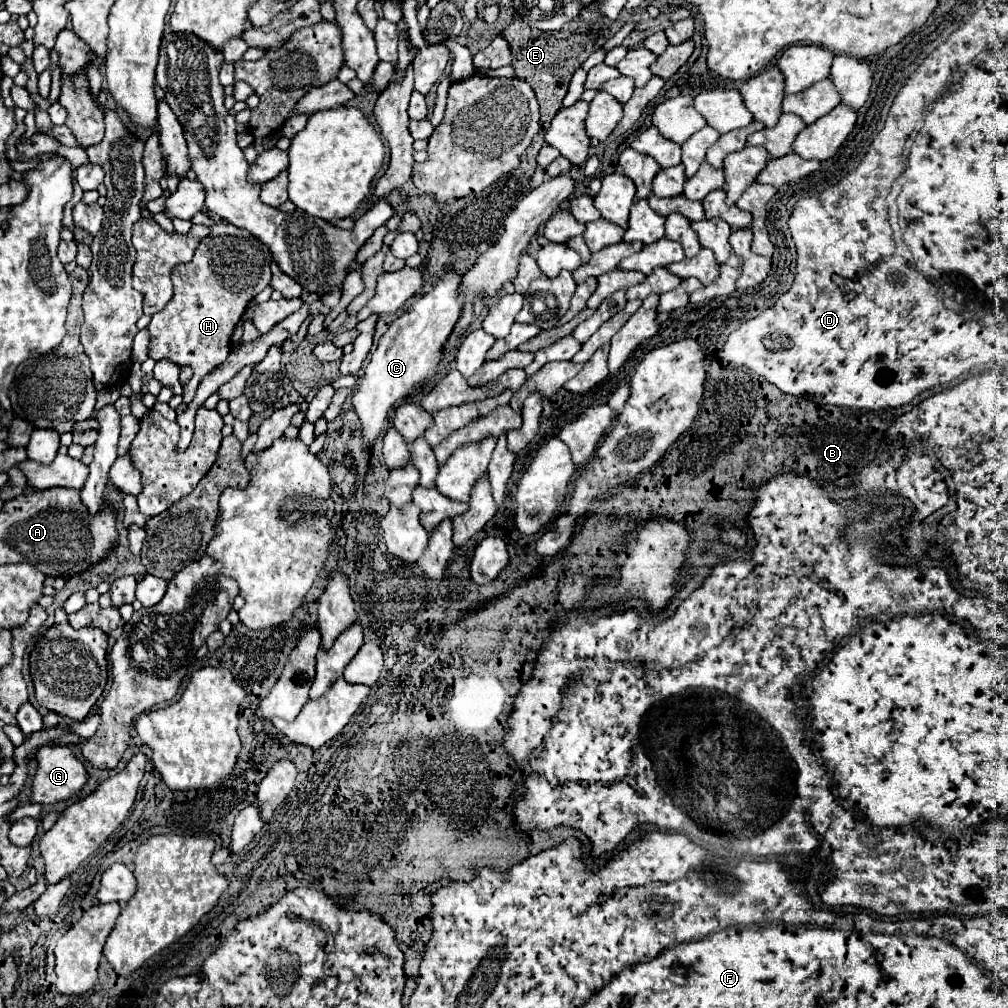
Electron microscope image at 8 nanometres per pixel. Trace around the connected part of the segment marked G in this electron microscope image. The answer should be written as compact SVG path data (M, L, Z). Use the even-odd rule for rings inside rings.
M42 746L36 760L38 770L32 778L32 794L30 794L32 804L54 804L60 800L68 800L76 796L88 780L84 764L74 756L74 752L68 746Z

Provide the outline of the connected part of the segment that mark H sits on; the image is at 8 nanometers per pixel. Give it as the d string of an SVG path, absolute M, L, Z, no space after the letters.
M214 224L210 228L210 234L200 242L200 246L194 252L194 258L186 264L178 264L170 278L174 286L174 296L166 304L166 308L152 316L148 324L150 332L150 346L148 346L148 358L152 360L170 360L176 366L190 366L194 370L192 378L184 386L182 402L188 404L194 398L194 392L206 372L214 368L214 364L220 364L230 354L230 336L238 320L242 318L248 302L262 292L270 284L270 250L264 242L260 242L256 236L252 236L248 230L236 228L232 224Z

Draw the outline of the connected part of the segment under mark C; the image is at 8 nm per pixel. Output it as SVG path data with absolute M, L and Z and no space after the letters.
M444 270L438 276L436 286L414 300L412 306L402 316L398 316L380 338L378 348L372 352L364 376L360 378L352 398L356 414L364 428L366 450L370 450L374 440L378 438L386 422L386 414L394 406L394 402L408 396L420 382L436 376L442 358L442 346L462 312L462 302L458 300L462 294L460 286L462 276L456 270Z

